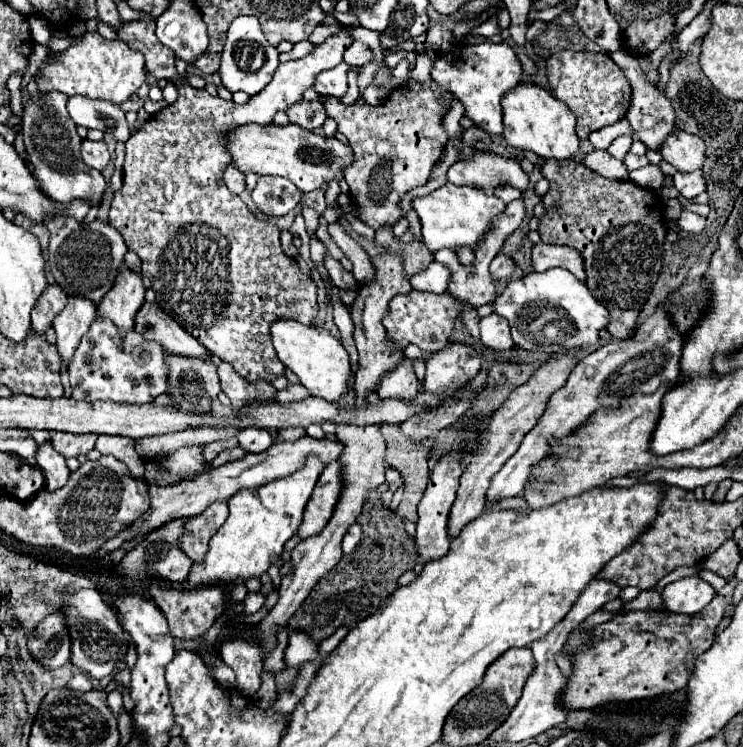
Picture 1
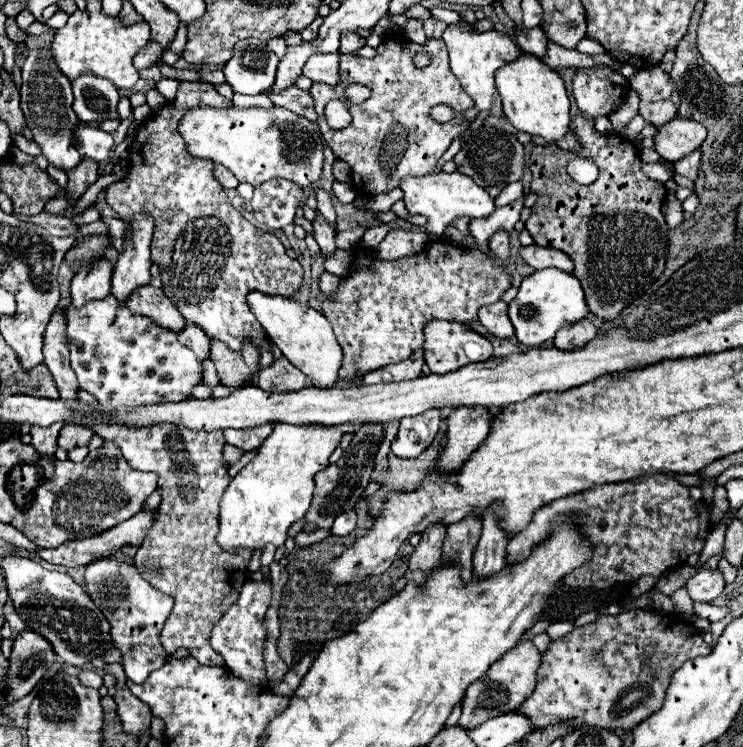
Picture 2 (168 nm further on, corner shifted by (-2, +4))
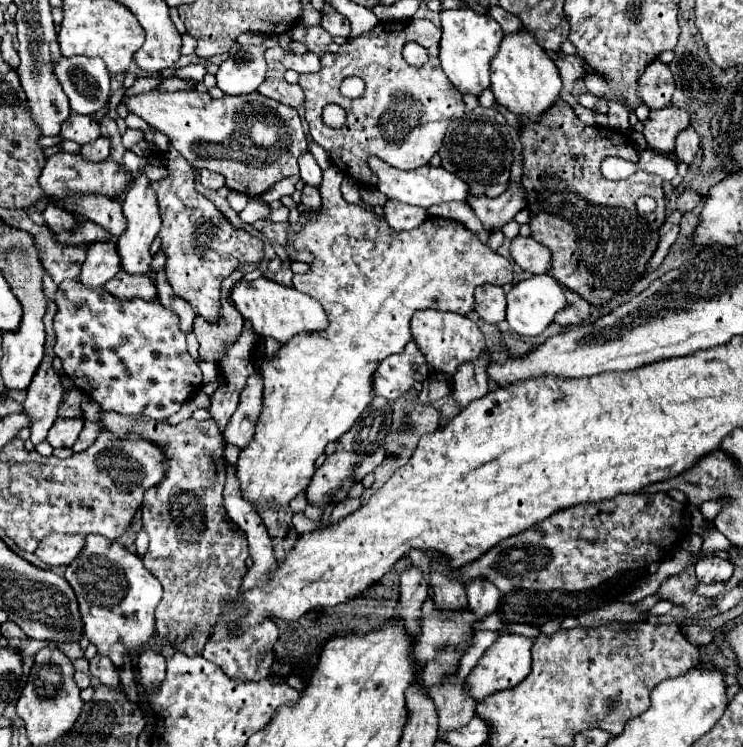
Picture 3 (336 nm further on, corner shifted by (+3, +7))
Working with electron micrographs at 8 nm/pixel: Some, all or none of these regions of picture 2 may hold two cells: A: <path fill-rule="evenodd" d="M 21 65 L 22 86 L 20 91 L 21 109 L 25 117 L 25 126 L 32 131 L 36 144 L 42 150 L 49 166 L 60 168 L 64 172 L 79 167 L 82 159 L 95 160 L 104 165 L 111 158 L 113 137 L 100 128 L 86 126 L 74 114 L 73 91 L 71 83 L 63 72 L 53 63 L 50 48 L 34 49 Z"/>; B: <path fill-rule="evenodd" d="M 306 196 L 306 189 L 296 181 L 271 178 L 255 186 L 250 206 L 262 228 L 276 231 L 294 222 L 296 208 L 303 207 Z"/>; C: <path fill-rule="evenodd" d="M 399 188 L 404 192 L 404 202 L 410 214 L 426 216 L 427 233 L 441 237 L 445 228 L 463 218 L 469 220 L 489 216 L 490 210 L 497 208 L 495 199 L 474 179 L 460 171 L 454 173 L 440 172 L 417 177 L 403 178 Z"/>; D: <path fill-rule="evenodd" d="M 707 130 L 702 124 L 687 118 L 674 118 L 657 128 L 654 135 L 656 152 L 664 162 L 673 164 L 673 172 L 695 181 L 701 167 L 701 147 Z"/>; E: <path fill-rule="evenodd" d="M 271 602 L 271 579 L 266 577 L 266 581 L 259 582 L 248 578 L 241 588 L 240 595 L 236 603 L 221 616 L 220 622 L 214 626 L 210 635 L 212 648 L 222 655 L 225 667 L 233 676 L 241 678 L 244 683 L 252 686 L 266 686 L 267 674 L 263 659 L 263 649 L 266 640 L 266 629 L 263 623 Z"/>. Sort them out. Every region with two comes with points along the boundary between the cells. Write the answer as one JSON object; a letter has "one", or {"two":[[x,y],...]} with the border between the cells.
{"A":{"two":[[81,123],[75,130],[74,143],[77,152],[83,158]]},"B":"one","C":"one","D":{"two":[[700,149],[698,148],[672,163]]},"E":"one"}

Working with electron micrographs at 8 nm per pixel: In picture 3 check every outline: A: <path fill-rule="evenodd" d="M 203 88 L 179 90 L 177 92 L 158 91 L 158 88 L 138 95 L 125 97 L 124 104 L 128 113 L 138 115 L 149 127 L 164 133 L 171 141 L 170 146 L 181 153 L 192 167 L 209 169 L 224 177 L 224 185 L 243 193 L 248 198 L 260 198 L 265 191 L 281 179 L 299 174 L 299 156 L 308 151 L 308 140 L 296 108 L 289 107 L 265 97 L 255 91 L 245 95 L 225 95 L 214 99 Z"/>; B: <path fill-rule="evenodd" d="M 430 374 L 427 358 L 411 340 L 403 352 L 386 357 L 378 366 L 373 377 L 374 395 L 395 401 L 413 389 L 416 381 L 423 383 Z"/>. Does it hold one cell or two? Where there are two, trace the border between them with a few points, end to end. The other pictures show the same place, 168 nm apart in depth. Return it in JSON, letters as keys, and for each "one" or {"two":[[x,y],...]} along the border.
{"A":"one","B":"one"}

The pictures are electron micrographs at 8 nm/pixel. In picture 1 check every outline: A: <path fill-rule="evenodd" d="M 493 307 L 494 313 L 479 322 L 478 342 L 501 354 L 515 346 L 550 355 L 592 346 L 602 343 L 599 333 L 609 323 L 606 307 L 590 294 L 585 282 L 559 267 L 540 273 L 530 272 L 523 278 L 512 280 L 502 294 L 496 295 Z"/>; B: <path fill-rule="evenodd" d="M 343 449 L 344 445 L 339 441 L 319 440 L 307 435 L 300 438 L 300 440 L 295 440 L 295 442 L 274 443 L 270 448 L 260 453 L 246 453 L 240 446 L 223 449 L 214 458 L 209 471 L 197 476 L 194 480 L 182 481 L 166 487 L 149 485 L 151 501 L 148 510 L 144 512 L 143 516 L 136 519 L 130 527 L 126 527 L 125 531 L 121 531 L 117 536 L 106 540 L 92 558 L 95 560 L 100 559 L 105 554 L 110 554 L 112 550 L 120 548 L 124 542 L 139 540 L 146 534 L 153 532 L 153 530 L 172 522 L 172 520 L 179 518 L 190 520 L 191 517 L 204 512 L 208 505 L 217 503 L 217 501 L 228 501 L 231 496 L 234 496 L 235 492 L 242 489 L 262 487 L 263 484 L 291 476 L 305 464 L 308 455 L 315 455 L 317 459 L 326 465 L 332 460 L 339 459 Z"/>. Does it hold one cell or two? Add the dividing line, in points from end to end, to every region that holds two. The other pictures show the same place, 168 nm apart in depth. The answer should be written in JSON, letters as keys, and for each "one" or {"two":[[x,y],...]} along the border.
{"A":{"two":[[494,313],[501,315],[507,321],[510,335],[515,345]]},"B":{"two":[[246,454],[239,459],[211,468]]}}

